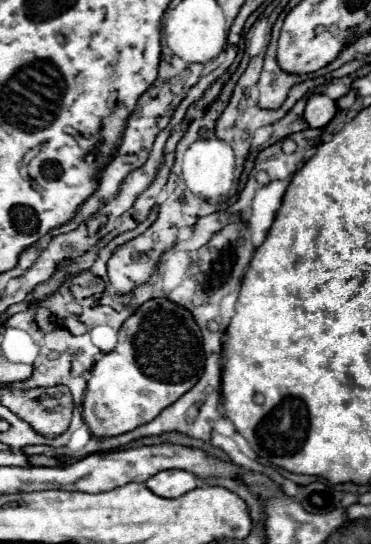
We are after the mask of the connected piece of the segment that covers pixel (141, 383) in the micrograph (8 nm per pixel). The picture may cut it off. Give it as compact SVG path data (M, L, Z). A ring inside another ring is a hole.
M162 298L144 302L122 324L116 348L112 352L106 352L90 370L88 388L84 392L84 402L82 402L82 418L90 434L96 438L126 434L142 424L152 422L166 406L174 404L182 394L186 394L200 380L204 372L204 352L200 346L194 344L202 344L202 334L192 314L186 308Z

